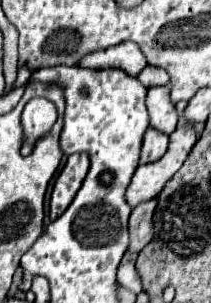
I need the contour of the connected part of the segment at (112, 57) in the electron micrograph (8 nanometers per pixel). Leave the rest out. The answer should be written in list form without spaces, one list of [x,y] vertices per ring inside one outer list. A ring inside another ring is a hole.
[[[121,42],[117,46],[111,46],[107,50],[89,52],[77,62],[79,68],[91,68],[91,70],[107,70],[107,68],[119,68],[125,74],[131,74],[133,78],[139,76],[139,72],[147,66],[147,58],[143,56],[141,48],[135,42]]]

